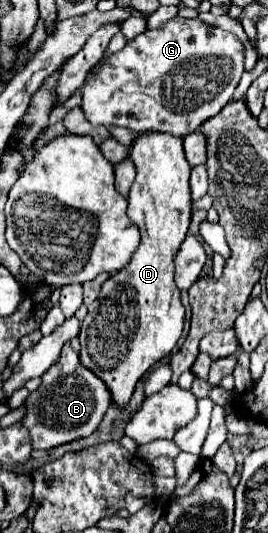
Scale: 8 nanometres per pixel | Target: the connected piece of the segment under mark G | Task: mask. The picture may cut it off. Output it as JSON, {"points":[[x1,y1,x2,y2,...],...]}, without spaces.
{"points":[[173,17,159,29,145,29,127,45,107,57,103,65,89,73,85,85,81,87,81,109,91,125,103,127,123,127,135,135,147,131,171,133,185,137,197,131,207,119,217,115,233,97,235,87,239,85,243,73,243,45,241,41,219,29,203,23,199,17,183,19]]}

